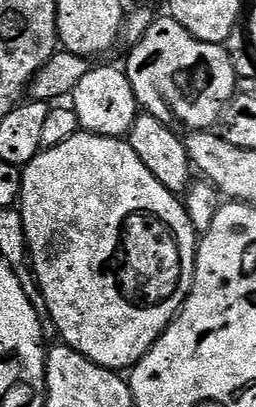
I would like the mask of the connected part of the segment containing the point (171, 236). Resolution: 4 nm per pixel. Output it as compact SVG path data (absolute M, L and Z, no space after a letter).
M78 131L75 136L68 138L68 142L60 142L60 146L52 146L45 149L33 156L30 163L22 168L22 198L20 201L20 211L22 214L22 221L24 222L24 234L26 235L26 247L28 249L28 260L34 269L34 278L38 281L40 290L44 294L44 302L46 303L46 312L48 313L48 320L58 327L61 343L66 344L68 347L73 348L75 352L84 354L84 358L88 358L92 362L96 362L100 366L105 368L113 368L115 370L129 370L134 365L139 364L147 354L150 352L151 346L156 343L165 332L166 327L173 322L180 309L182 309L182 303L188 298L190 293L190 287L194 281L194 259L198 253L198 242L200 239L199 233L194 231L192 222L188 218L186 213L186 205L175 193L170 192L166 187L158 181L156 174L152 174L152 170L148 170L148 166L144 166L144 162L140 162L140 158L136 158L136 150L132 150L132 146L125 140L113 140L107 136L97 136L91 132Z

